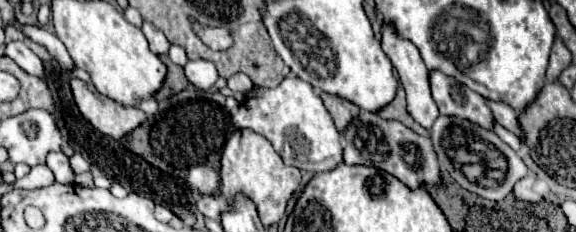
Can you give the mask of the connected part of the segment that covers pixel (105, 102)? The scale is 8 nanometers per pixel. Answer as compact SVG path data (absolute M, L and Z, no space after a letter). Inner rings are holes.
M71 80L71 92L81 116L109 138L121 140L147 120L143 110L123 108L117 102L111 102L111 98L97 94L81 80Z

